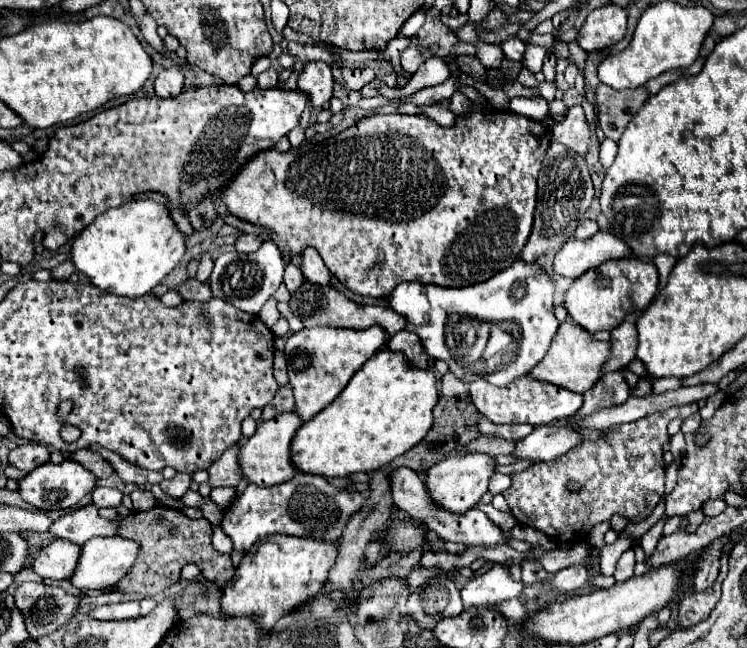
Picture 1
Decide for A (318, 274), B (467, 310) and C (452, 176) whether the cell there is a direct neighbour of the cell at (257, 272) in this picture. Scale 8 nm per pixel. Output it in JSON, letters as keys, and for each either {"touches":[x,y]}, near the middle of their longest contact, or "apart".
{"A":"apart","B":"apart","C":{"touches":[277,248]}}

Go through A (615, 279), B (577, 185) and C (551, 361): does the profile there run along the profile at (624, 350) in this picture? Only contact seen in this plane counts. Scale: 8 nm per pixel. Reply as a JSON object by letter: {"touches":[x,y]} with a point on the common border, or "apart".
{"A":{"touches":[624,318]},"B":"apart","C":{"touches":[605,359]}}

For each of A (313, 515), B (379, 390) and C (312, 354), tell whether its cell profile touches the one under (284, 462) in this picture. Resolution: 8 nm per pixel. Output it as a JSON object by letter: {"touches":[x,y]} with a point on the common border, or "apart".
{"A":{"touches":[273,485]},"B":{"touches":[289,448]},"C":{"touches":[298,416]}}

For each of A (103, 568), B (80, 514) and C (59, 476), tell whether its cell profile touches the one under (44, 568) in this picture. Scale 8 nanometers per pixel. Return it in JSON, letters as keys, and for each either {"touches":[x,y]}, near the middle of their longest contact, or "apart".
{"A":{"touches":[76,563]},"B":{"touches":[69,541]},"C":"apart"}

